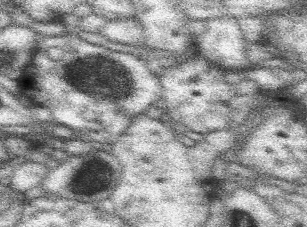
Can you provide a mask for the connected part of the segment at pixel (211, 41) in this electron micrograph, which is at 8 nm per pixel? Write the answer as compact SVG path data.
M218 16L203 21L196 31L195 45L199 55L228 72L250 68L246 38L239 20L232 16Z

